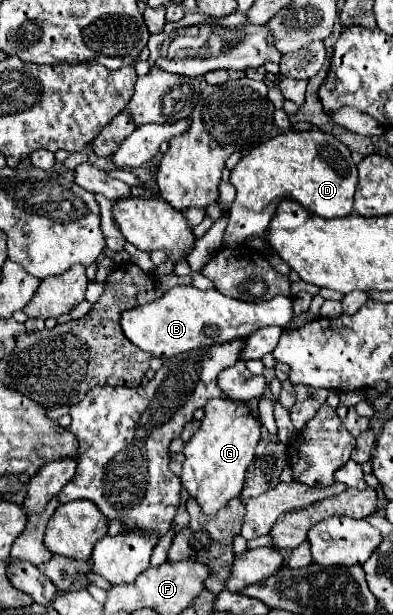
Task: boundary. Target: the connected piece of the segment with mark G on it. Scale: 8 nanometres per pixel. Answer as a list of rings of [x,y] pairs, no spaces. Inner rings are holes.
[[[211,399],[205,407],[201,427],[185,445],[185,463],[181,483],[189,495],[197,497],[201,509],[213,515],[227,505],[229,499],[239,497],[245,481],[247,467],[255,457],[255,447],[261,439],[261,419],[253,415],[253,409],[245,401]]]

